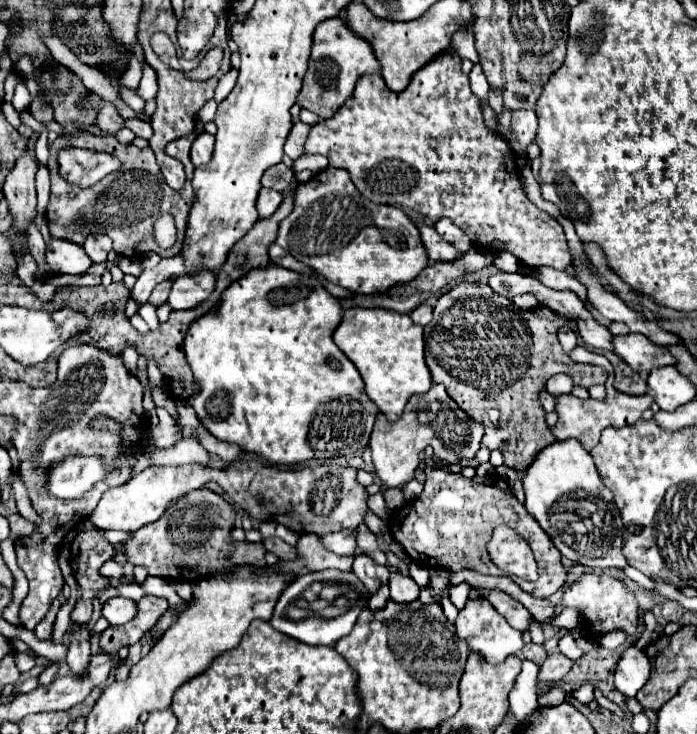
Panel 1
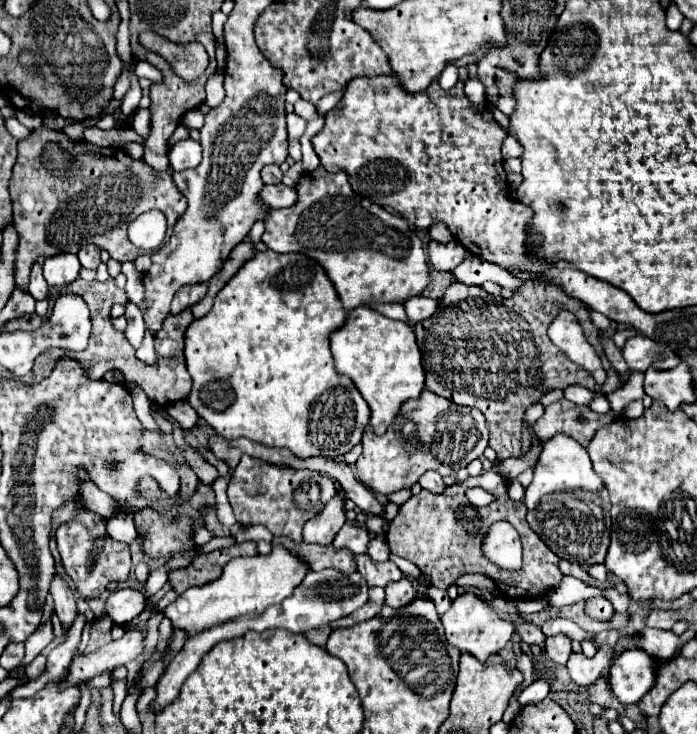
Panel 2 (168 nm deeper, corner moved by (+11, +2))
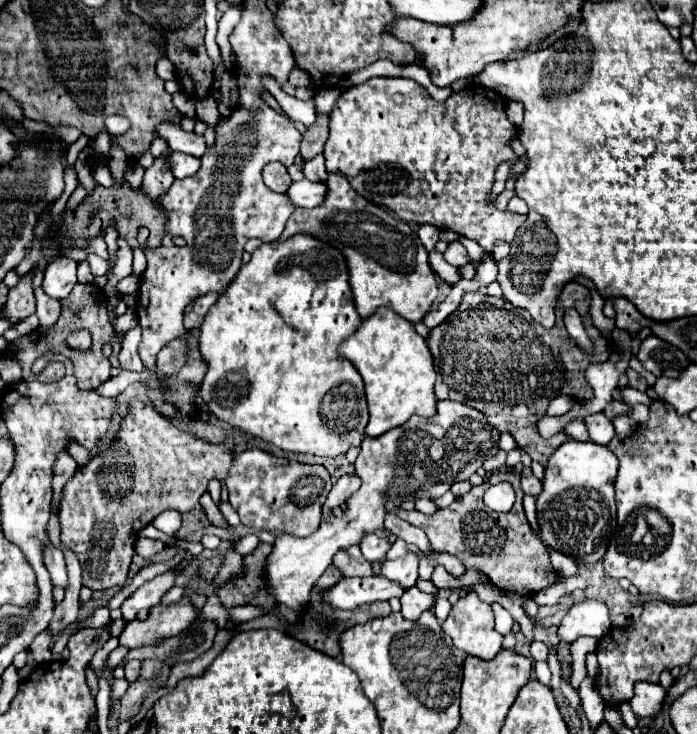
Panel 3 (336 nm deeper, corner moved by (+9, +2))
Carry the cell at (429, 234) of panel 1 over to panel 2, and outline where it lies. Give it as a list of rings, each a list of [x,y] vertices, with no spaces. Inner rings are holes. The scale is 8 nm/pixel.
[[[431,239],[427,245],[427,253],[429,253],[431,265],[439,271],[451,271],[467,257],[467,249],[459,241],[451,241],[451,243],[441,245]]]

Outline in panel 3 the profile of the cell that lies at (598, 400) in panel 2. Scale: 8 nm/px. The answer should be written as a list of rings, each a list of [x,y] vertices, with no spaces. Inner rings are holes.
[[[629,415],[615,417],[615,419],[613,419],[613,425],[615,425],[615,433],[617,433],[617,437],[621,437],[621,439],[633,435],[633,431],[637,429],[637,423],[635,423]]]

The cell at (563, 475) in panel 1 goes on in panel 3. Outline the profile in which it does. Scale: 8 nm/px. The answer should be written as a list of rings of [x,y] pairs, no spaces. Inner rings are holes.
[[[569,439],[551,455],[549,465],[545,467],[543,491],[537,497],[537,519],[541,539],[547,547],[581,563],[597,563],[603,559],[609,535],[617,525],[613,489],[617,467],[617,457],[607,449],[607,445],[593,441],[581,443]]]

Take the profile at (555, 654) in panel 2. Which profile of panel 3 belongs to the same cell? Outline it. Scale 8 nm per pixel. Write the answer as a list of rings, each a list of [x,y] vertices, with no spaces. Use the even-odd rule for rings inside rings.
[[[587,599],[587,601],[575,603],[567,611],[557,633],[565,643],[569,643],[583,635],[599,639],[603,633],[609,631],[609,627],[611,627],[611,619],[609,619],[607,605],[597,599]]]

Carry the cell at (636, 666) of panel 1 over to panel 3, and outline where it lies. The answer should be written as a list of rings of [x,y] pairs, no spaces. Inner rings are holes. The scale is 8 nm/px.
[[[639,681],[635,685],[635,695],[631,699],[631,709],[637,717],[657,717],[663,709],[665,689],[655,683]]]

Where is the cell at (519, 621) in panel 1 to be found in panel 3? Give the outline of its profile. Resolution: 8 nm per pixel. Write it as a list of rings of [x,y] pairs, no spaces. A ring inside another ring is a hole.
[[[539,641],[531,643],[531,657],[535,661],[547,661],[547,655],[549,655],[549,647],[545,643],[539,643]]]

